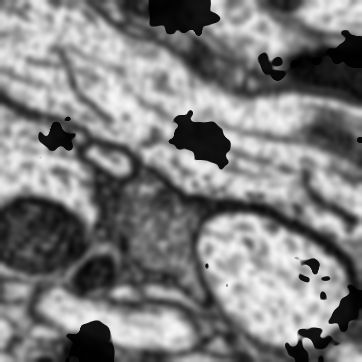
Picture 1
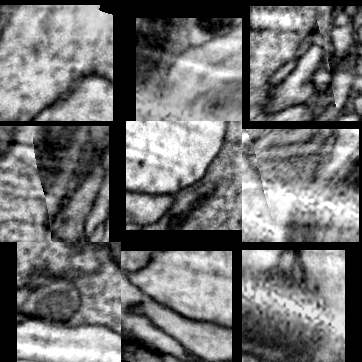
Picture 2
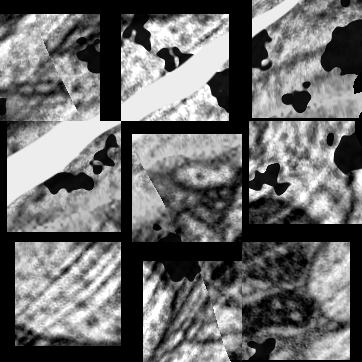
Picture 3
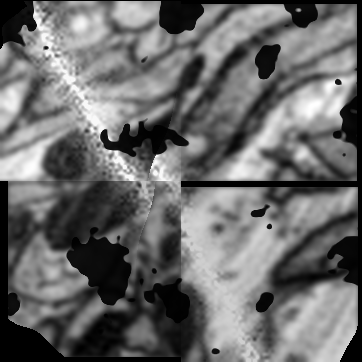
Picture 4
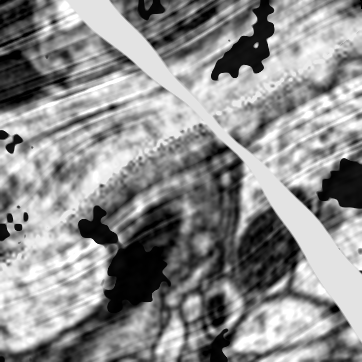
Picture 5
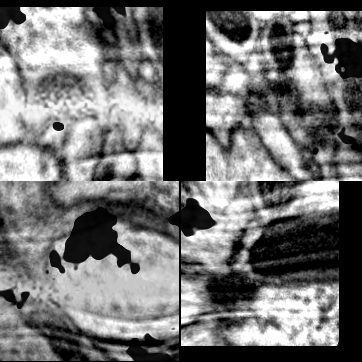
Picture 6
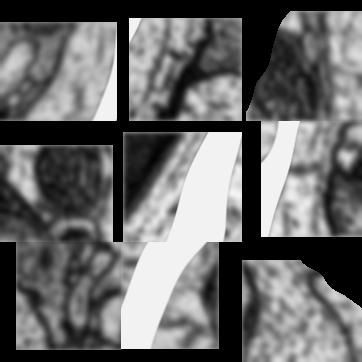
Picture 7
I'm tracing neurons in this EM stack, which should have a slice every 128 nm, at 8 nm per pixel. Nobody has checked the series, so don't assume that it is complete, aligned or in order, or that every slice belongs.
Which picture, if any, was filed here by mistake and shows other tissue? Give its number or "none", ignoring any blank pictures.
4

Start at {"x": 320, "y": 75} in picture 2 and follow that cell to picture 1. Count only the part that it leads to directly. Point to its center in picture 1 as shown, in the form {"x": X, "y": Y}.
{"x": 126, "y": 294}

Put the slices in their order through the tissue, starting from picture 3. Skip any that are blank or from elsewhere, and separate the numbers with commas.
3, 1, 7, 5, 6, 2

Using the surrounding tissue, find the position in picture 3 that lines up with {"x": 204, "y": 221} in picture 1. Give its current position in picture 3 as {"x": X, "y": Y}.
{"x": 150, "y": 270}

